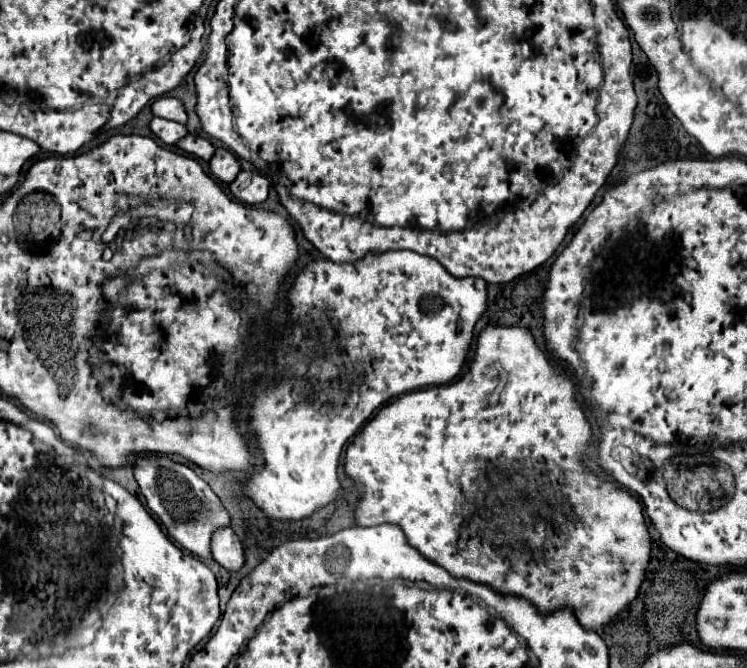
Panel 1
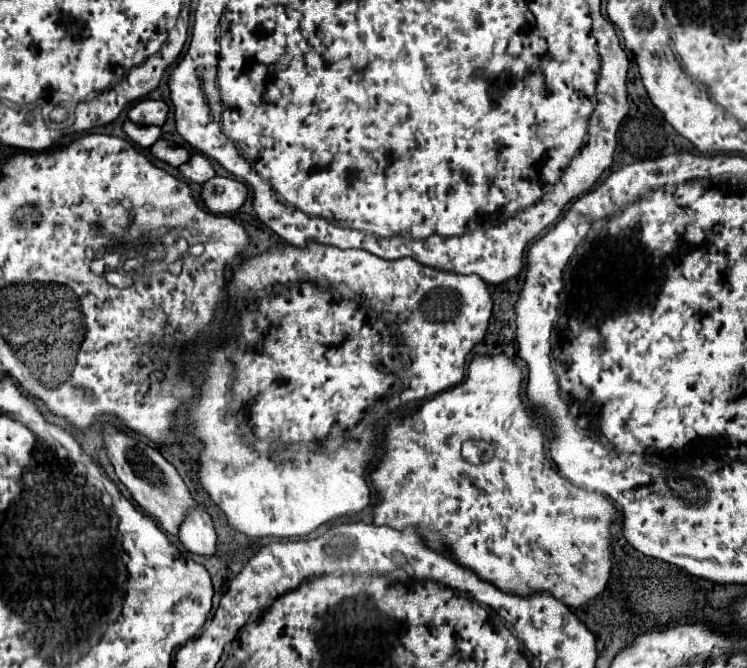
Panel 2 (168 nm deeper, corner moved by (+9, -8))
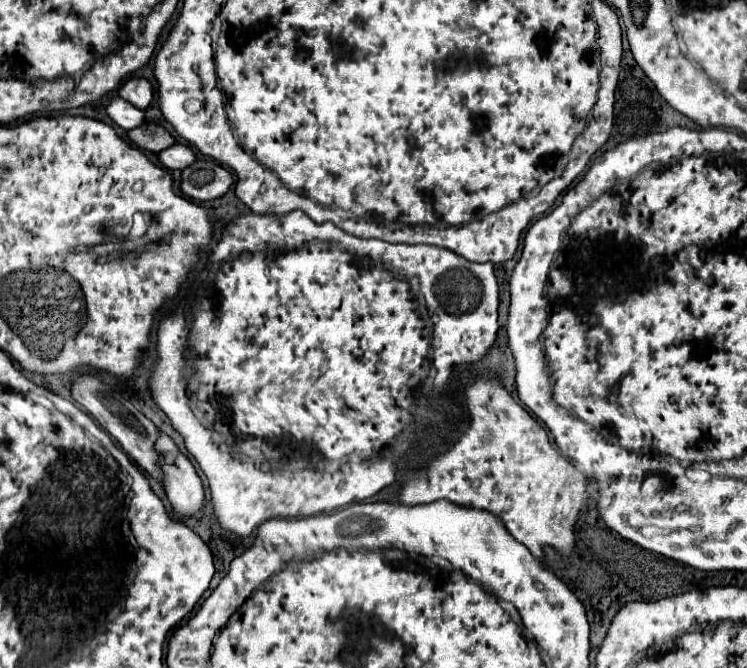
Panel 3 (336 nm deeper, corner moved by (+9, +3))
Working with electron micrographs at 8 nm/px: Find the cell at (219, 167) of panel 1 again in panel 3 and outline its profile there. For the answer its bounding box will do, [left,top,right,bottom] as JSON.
[158,144,194,170]

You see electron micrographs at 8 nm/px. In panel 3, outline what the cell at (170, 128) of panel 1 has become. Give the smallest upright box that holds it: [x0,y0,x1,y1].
[106,96,144,130]

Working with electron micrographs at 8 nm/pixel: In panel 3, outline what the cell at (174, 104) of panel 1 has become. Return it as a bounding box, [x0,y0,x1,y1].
[118,76,152,110]

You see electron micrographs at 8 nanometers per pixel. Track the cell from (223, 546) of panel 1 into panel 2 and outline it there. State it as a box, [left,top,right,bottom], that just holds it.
[178,507,218,557]

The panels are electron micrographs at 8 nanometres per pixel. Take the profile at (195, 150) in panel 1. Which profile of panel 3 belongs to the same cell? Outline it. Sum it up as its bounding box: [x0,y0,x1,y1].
[128,122,174,154]

